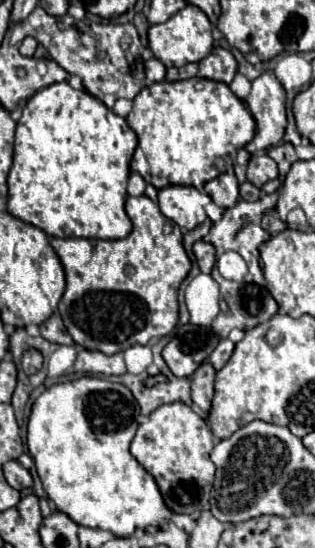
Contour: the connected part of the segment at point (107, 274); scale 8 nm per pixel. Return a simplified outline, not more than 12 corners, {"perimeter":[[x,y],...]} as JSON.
{"perimeter":[[128,196],[122,240],[50,238],[78,346],[148,344],[190,272],[176,222]]}

